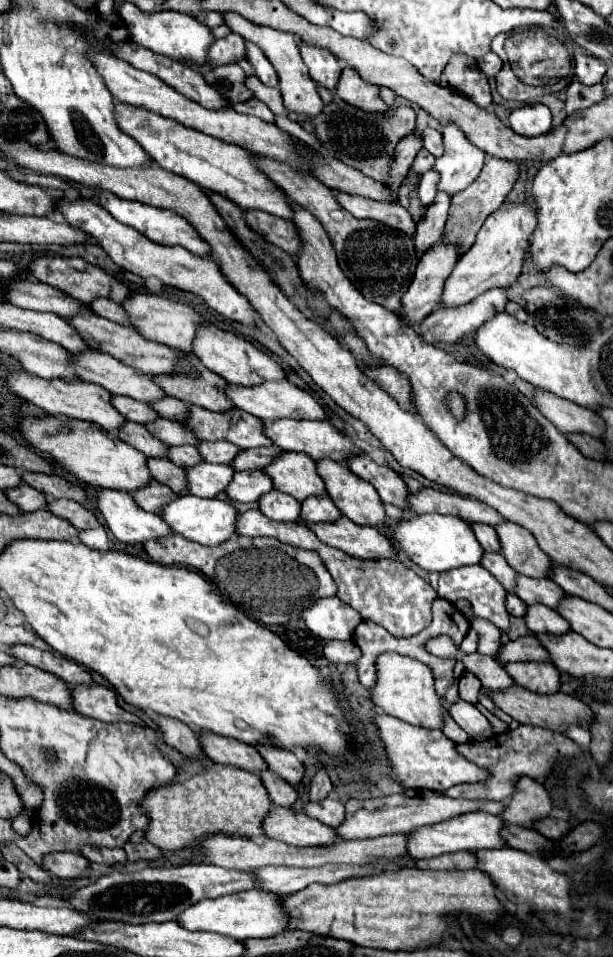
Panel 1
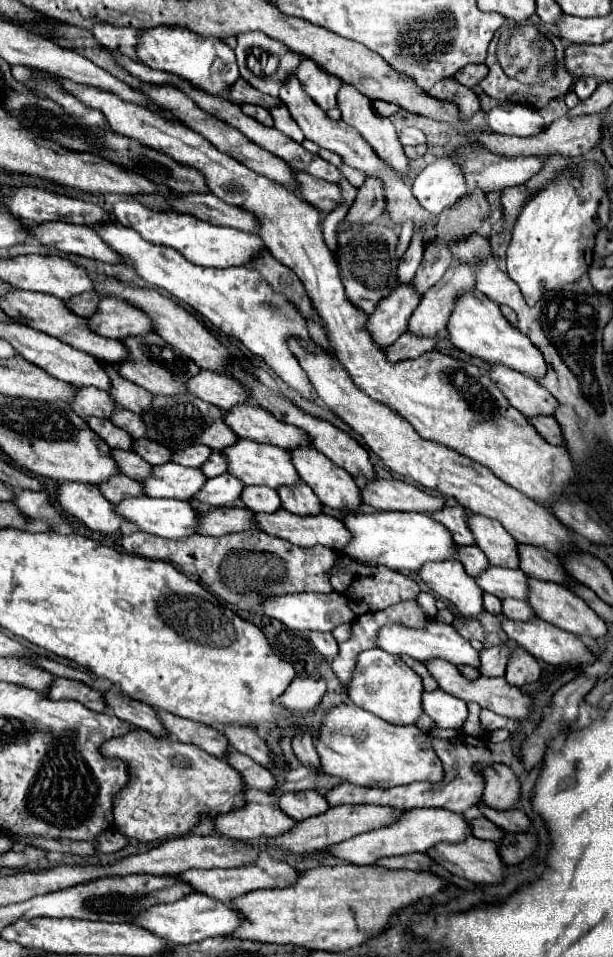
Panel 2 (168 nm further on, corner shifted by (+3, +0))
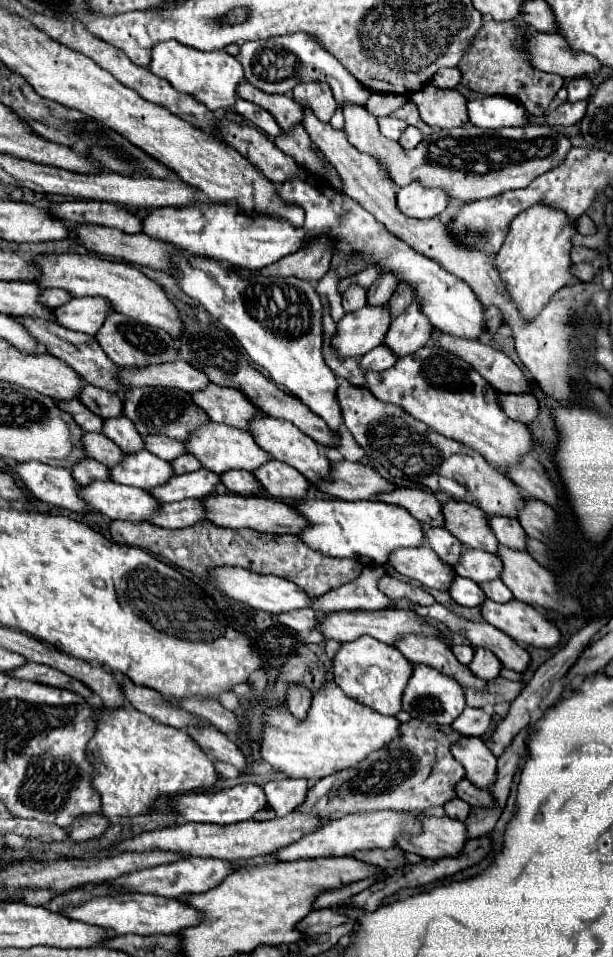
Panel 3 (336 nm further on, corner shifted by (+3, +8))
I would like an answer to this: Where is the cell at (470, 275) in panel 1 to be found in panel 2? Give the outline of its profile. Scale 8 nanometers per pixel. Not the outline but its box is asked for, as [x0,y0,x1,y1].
[408,263,474,337]

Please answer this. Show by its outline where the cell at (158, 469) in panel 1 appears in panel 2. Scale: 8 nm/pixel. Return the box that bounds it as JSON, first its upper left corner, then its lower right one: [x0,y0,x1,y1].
[112,449,152,481]

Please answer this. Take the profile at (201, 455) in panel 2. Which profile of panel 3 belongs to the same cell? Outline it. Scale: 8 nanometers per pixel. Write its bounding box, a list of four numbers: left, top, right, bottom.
[144,435,188,461]

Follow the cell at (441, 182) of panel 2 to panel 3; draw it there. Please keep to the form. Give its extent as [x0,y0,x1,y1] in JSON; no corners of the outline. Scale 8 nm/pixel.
[398,181,450,219]

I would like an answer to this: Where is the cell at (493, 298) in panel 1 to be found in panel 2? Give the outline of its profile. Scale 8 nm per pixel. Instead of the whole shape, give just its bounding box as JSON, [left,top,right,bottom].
[386,331,446,361]

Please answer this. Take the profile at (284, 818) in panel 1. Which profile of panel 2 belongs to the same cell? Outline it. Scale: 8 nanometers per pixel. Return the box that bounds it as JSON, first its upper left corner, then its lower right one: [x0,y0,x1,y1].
[214,801,296,843]

